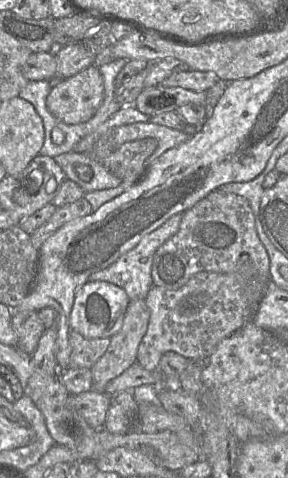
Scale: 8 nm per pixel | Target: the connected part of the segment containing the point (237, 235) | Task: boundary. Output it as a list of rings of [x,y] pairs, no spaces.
[[[216,189],[182,213],[179,230],[155,252],[151,275],[153,285],[176,290],[185,285],[195,274],[206,271],[215,273],[239,272],[264,283],[270,283],[270,261],[255,228],[255,215],[249,202],[242,196]]]

